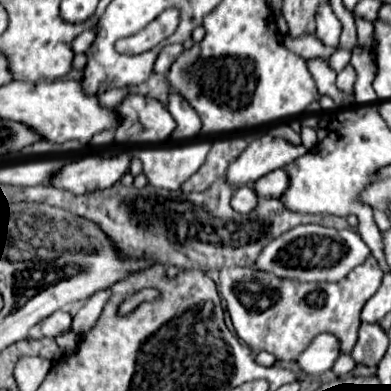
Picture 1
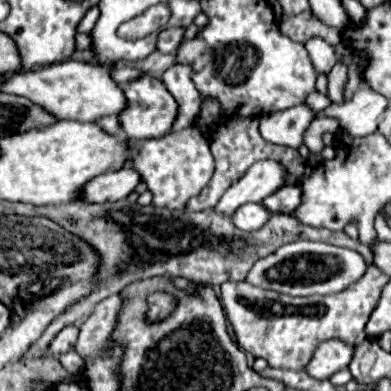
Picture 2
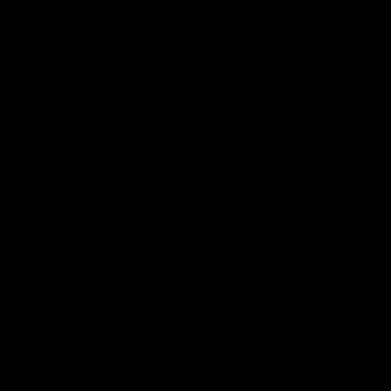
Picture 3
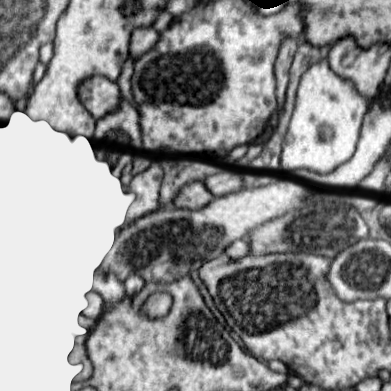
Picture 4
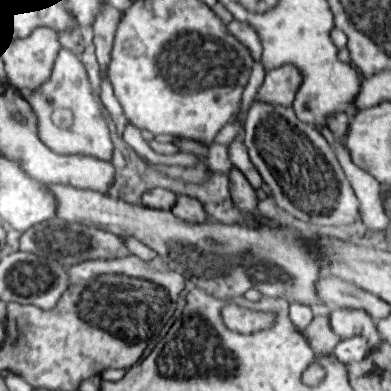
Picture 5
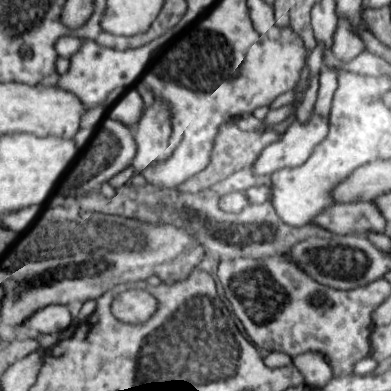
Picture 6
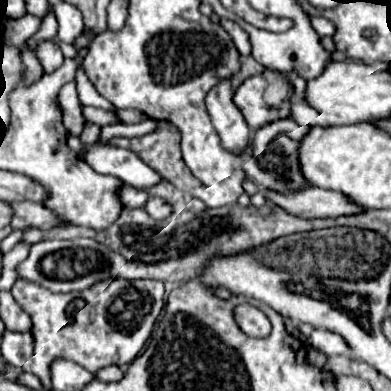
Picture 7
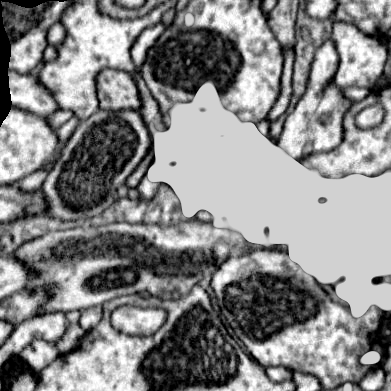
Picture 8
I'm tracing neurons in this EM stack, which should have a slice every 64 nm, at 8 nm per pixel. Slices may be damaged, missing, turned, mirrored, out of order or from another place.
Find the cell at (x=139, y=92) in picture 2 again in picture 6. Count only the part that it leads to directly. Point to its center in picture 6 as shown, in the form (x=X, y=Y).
(x=129, y=108)

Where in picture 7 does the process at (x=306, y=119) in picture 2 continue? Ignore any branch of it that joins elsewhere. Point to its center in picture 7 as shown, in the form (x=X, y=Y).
(x=127, y=116)

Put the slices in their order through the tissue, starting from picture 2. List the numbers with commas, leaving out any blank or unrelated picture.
2, 1, 7, 6, 8, 5, 4

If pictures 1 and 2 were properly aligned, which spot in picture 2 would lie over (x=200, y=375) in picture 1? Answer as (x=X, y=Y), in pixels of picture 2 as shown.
(x=201, y=381)

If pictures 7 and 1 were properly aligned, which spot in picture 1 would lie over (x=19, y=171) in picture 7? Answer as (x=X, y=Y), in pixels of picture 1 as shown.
(x=374, y=160)

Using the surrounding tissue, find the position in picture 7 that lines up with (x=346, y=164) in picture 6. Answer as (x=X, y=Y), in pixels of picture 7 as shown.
(x=49, y=172)

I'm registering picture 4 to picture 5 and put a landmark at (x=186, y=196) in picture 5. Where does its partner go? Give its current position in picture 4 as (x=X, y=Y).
(x=205, y=182)

